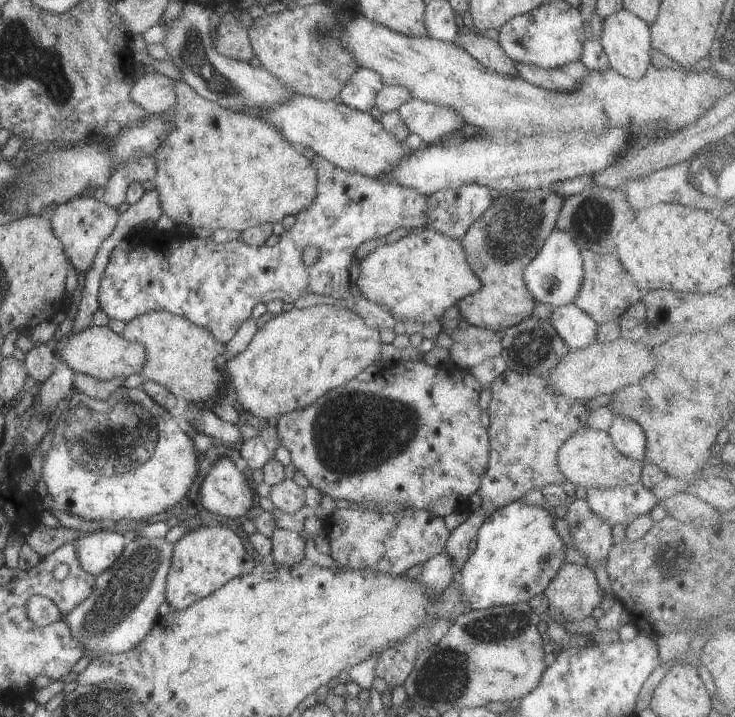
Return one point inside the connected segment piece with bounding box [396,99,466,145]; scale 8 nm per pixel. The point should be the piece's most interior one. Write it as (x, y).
(429, 121)

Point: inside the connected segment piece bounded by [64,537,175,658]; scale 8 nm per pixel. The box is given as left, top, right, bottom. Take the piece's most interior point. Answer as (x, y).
(123, 606)

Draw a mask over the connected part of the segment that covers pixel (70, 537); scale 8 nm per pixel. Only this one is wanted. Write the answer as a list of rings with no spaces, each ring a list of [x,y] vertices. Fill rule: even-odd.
[[[42,523],[36,526],[30,535],[25,536],[25,542],[32,547],[40,557],[49,556],[63,545],[74,543],[84,532],[64,527],[46,527]]]

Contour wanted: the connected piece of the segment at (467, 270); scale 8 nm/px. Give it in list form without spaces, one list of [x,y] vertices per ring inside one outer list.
[[[427,228],[412,230],[398,241],[378,246],[358,263],[360,278],[355,284],[358,285],[360,294],[364,299],[388,310],[397,322],[408,320],[428,325],[438,320],[447,308],[455,306],[458,300],[472,295],[481,288],[479,279],[465,258],[461,240]]]

